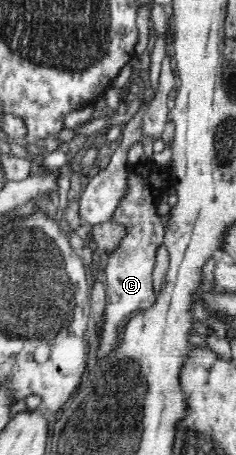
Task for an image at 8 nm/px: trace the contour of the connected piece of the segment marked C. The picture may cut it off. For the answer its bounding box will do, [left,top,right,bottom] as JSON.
[98,165,170,357]

